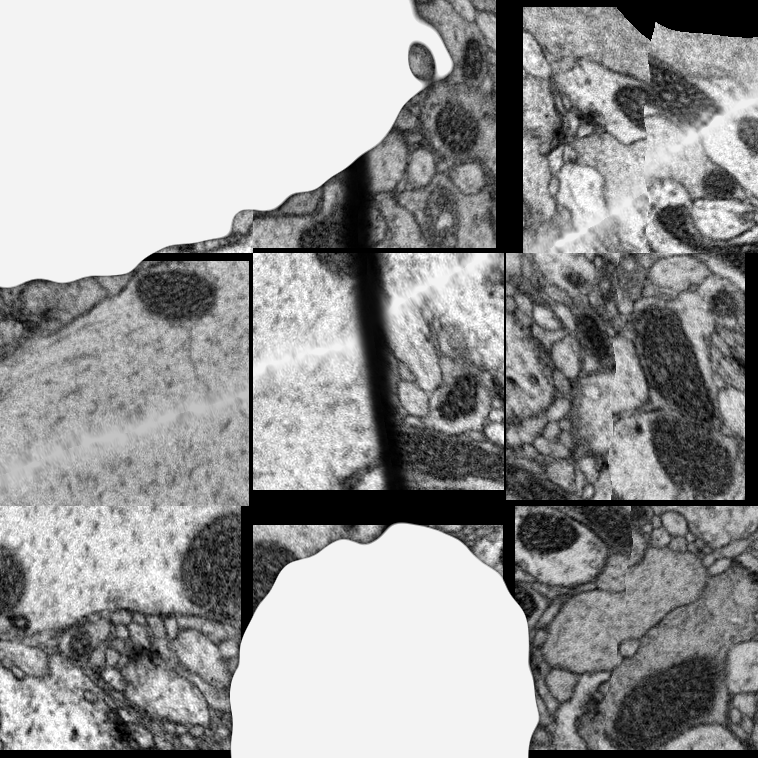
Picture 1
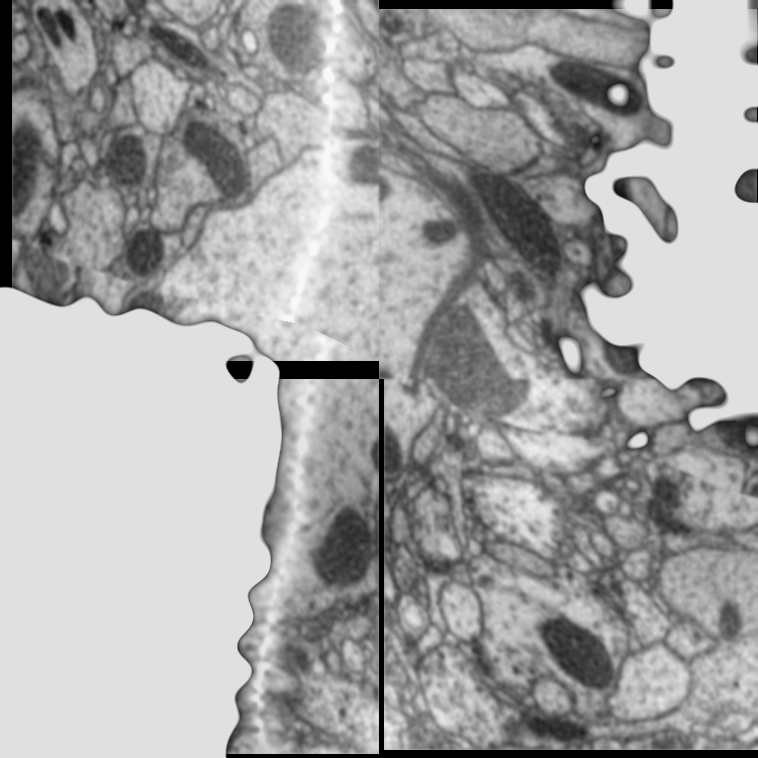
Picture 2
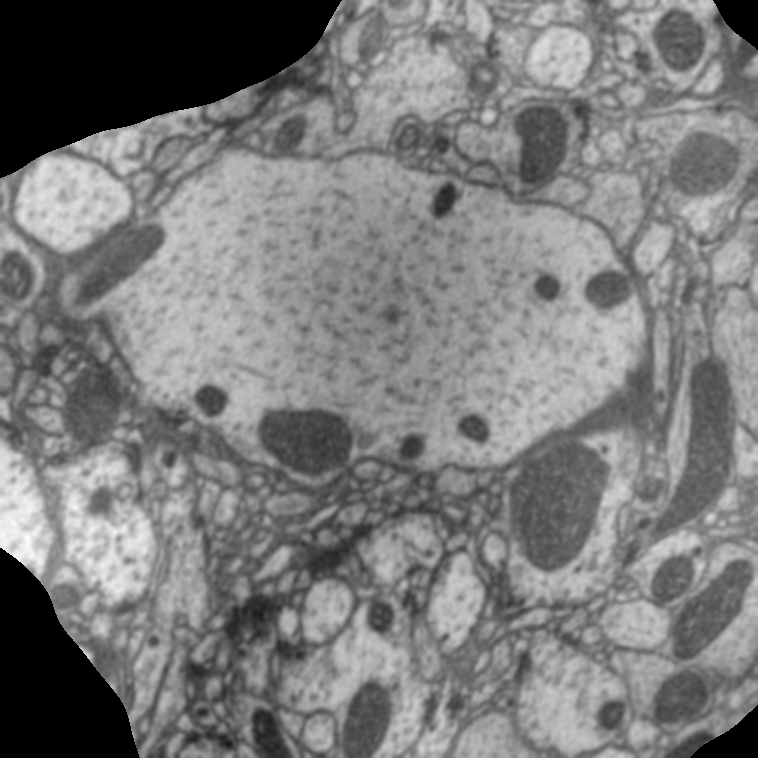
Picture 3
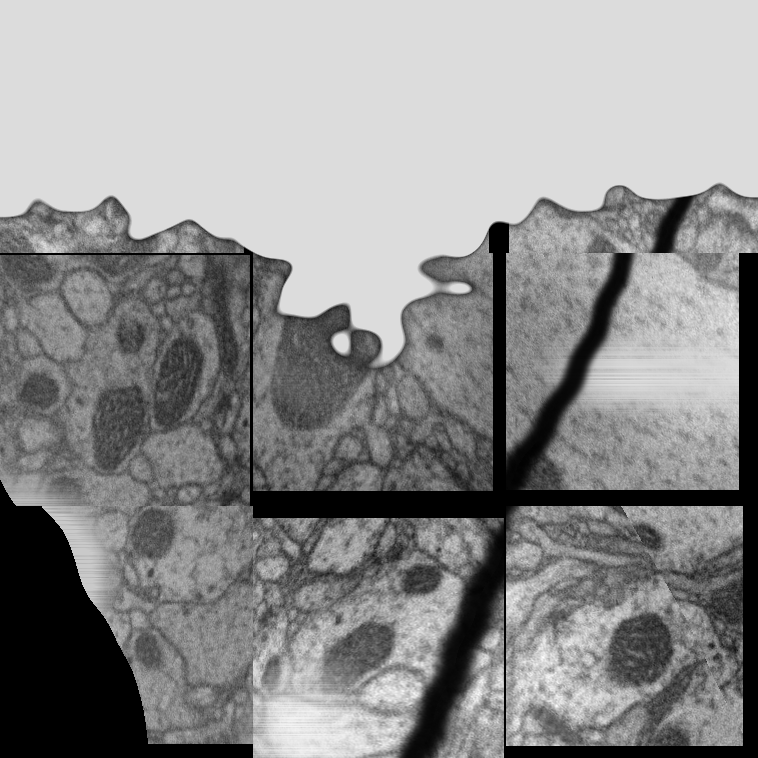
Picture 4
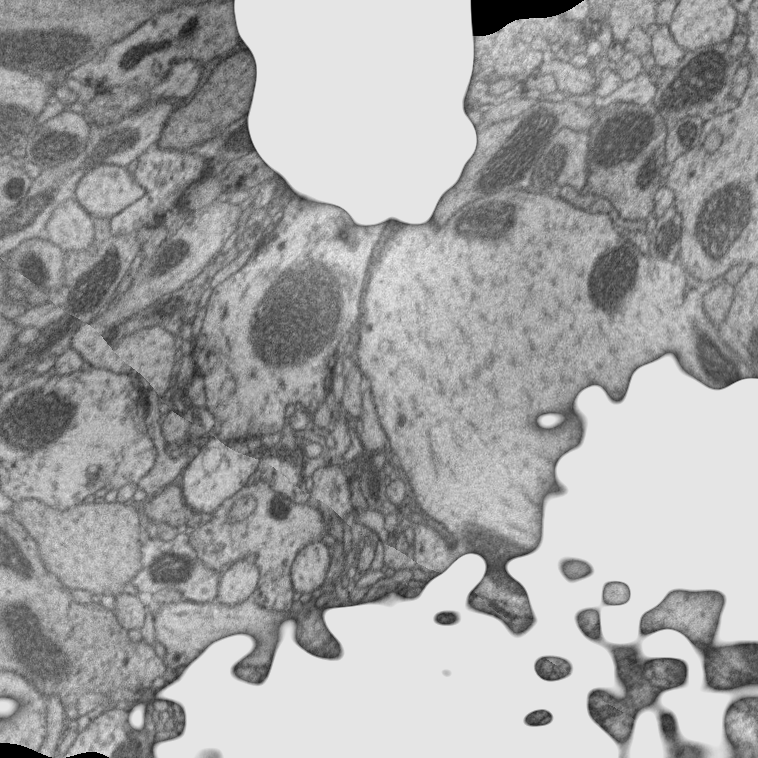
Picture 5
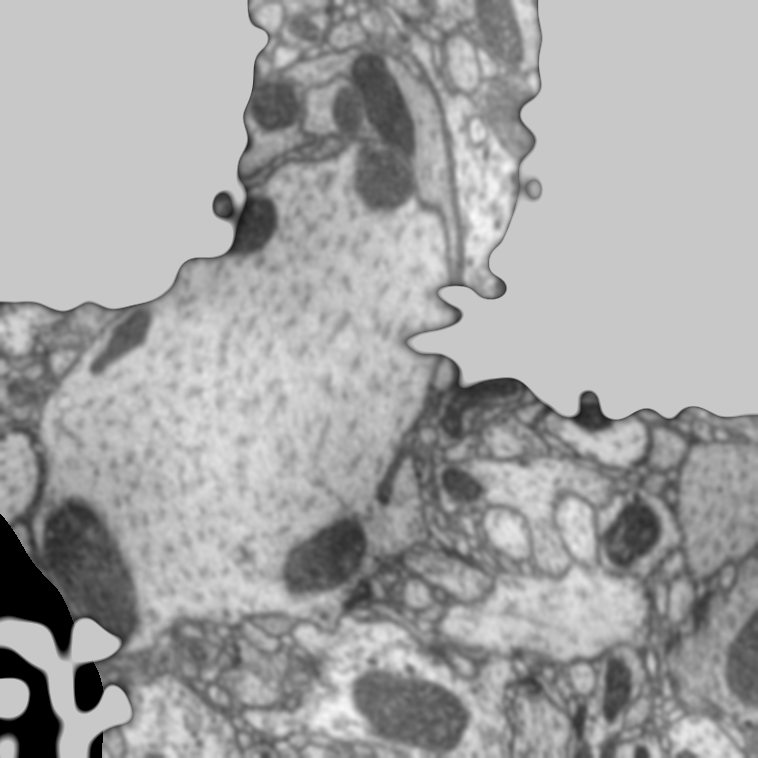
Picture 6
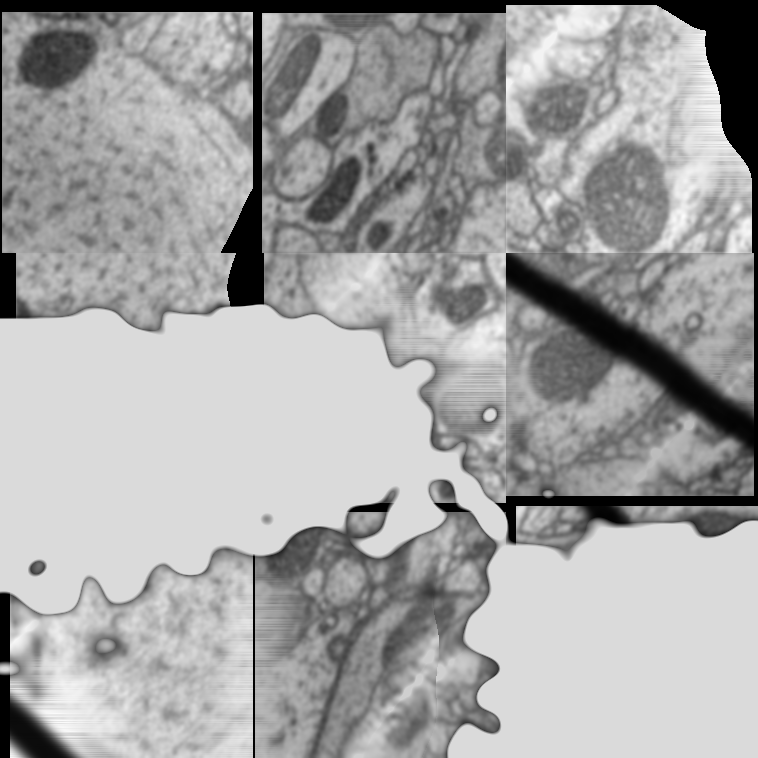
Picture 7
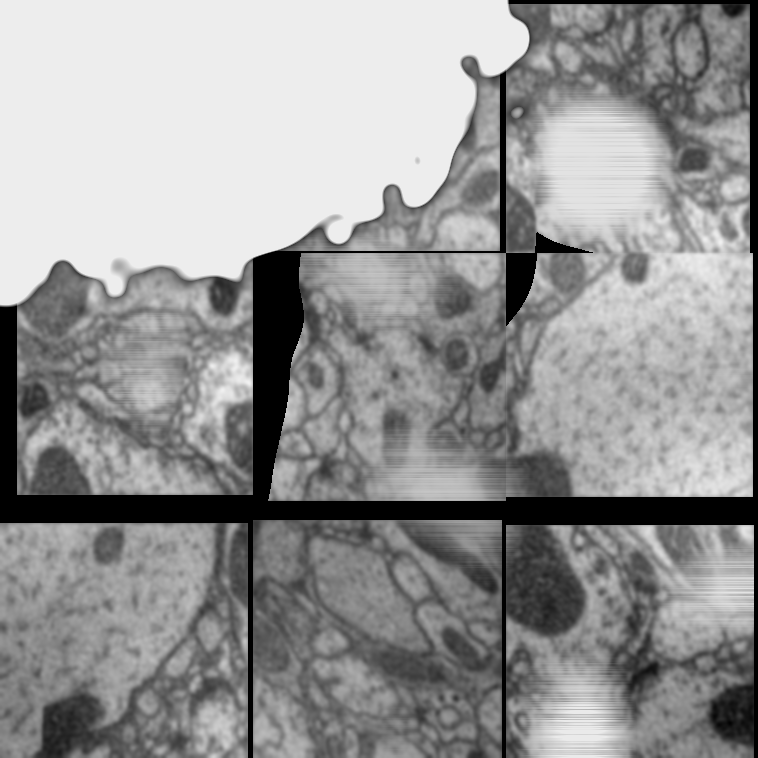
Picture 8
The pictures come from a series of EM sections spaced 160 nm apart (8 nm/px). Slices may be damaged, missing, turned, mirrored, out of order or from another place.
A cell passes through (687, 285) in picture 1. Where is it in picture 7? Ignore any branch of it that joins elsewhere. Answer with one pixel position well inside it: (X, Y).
(293, 246)

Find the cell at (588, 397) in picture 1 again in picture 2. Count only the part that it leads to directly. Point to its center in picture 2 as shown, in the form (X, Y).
(659, 395)

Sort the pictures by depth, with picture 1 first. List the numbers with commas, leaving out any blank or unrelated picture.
1, 7, 6, 5, 8, 4, 3, 2

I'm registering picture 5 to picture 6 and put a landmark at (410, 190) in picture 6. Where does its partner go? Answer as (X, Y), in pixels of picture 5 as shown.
(458, 233)

